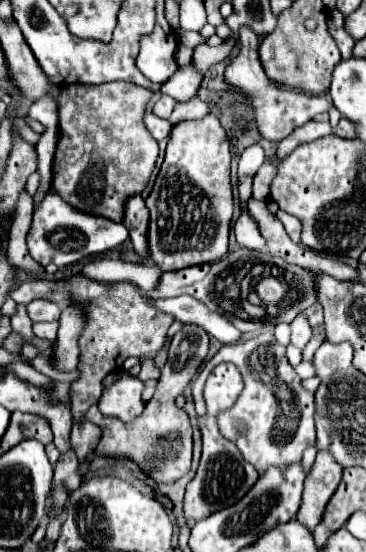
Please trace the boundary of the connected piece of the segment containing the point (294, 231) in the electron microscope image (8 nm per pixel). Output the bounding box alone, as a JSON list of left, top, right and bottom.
[277,211,301,243]

